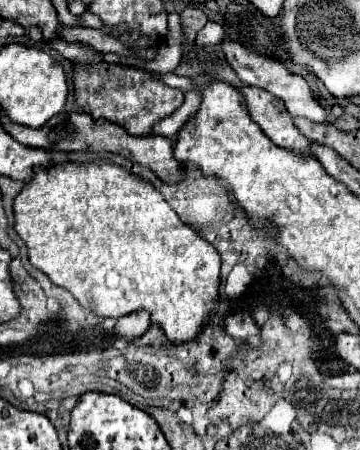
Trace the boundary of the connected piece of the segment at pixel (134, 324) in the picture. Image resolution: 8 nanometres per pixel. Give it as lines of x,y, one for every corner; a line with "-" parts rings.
139,313
139,315
127,315
127,317
121,317
117,319
117,325
113,327
113,335
119,337
119,339
131,339
131,337
141,337
147,329
149,329
149,317
145,313

